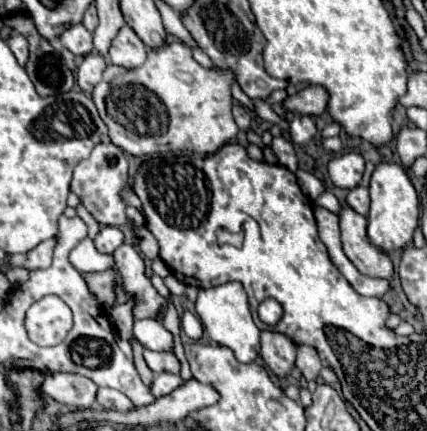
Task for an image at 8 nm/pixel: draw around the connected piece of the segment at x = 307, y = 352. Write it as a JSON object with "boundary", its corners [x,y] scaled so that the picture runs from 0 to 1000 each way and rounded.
{"boundary":[[[703,800],[698,805],[698,828],[693,828],[693,852],[717,875],[717,884],[745,879],[749,856],[754,856],[754,842],[745,833],[740,810],[735,805],[721,805],[721,800]]]}

